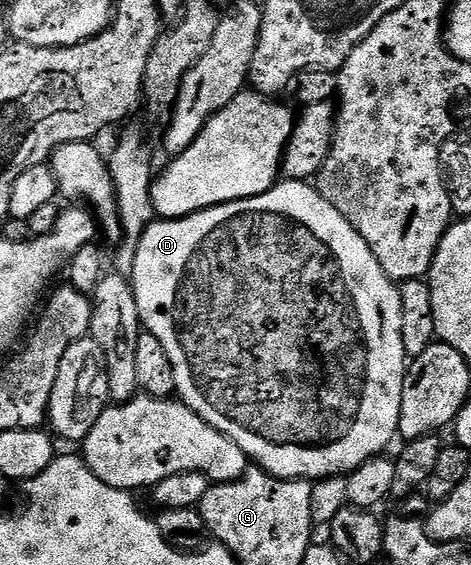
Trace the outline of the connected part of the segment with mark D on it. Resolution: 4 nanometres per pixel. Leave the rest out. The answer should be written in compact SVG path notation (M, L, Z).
M214 205L210 209L201 209L200 212L193 213L191 217L155 219L143 231L142 237L138 240L140 251L132 253L132 261L134 261L132 282L141 324L144 326L145 332L160 339L160 347L166 349L168 359L172 363L174 388L179 398L183 395L192 395L188 391L192 391L196 387L196 371L194 371L194 367L188 365L192 359L182 351L182 347L178 343L178 335L174 331L174 321L172 321L174 291L178 291L178 283L182 279L182 267L184 267L186 259L190 257L196 243L204 237L204 233L208 233L216 225L216 221L222 221L240 211L244 211L244 209L229 209L227 205Z

